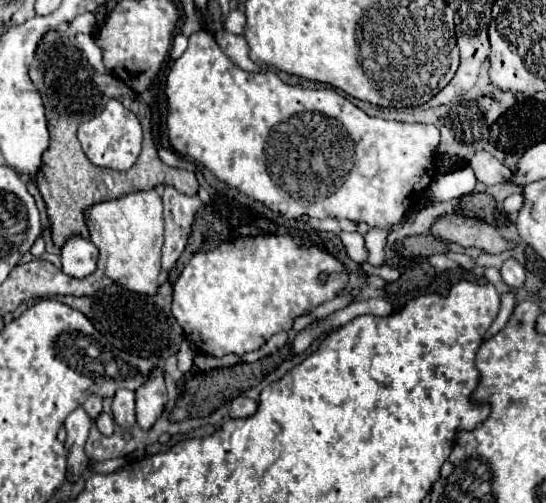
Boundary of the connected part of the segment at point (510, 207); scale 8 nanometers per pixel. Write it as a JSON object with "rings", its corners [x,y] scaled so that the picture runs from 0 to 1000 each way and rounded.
{"rings":[[[940,384],[940,388],[932,388],[925,400],[921,400],[921,408],[918,408],[918,416],[929,423],[929,427],[947,427],[947,419],[954,416],[954,404],[958,404],[958,388],[954,384]]]}

